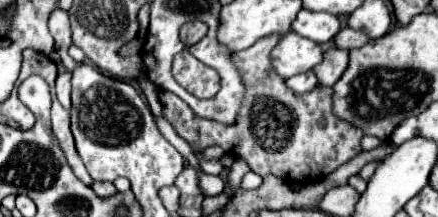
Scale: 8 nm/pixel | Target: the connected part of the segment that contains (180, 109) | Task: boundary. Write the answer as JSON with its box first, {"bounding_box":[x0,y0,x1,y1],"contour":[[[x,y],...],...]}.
{"bounding_box":[159,35,361,183],"contour":[[[269,35],[259,39],[255,45],[251,45],[249,49],[237,51],[233,53],[233,63],[241,73],[241,81],[245,85],[245,95],[241,101],[241,109],[237,113],[237,119],[233,125],[223,125],[219,121],[211,121],[211,119],[203,119],[199,115],[195,115],[191,111],[191,107],[181,101],[177,95],[169,93],[169,91],[161,91],[159,93],[159,101],[163,105],[163,117],[175,127],[177,135],[181,139],[185,139],[193,149],[207,149],[213,145],[219,145],[225,153],[229,153],[231,157],[241,157],[249,163],[251,171],[259,173],[261,177],[265,175],[275,175],[279,179],[287,179],[287,183],[293,181],[317,181],[327,177],[329,173],[333,173],[339,165],[347,163],[349,159],[353,159],[355,155],[361,153],[361,129],[355,129],[353,125],[347,125],[345,121],[337,121],[331,113],[331,87],[321,87],[313,92],[318,94],[318,101],[309,99],[307,95],[295,95],[281,77],[277,77],[277,73],[273,73],[271,65],[269,65],[269,53],[273,49],[273,45],[277,45],[281,37],[279,35]]]}

